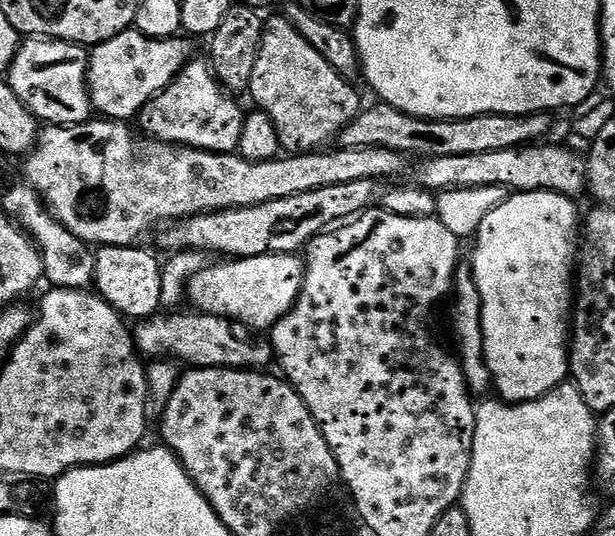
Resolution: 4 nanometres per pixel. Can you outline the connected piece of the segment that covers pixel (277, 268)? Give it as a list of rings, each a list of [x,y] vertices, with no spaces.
[[[299,254],[290,255],[259,255],[242,259],[233,258],[231,261],[222,261],[226,263],[216,263],[206,265],[200,271],[197,271],[188,281],[187,298],[192,299],[192,303],[197,312],[206,315],[221,315],[248,328],[253,333],[271,332],[282,317],[286,315],[298,301],[300,290],[304,284],[305,260]]]

